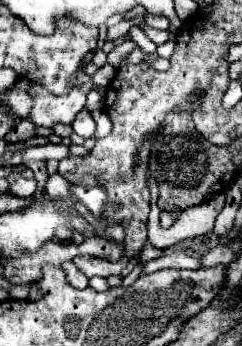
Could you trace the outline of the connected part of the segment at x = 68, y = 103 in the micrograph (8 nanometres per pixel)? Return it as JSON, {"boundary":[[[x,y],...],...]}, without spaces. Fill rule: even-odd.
{"boundary":[[[91,81],[85,87],[73,87],[67,95],[41,93],[39,83],[29,89],[29,95],[35,99],[35,111],[31,111],[31,121],[39,127],[53,127],[57,123],[71,125],[81,109],[85,109],[85,97],[91,89]]]}

